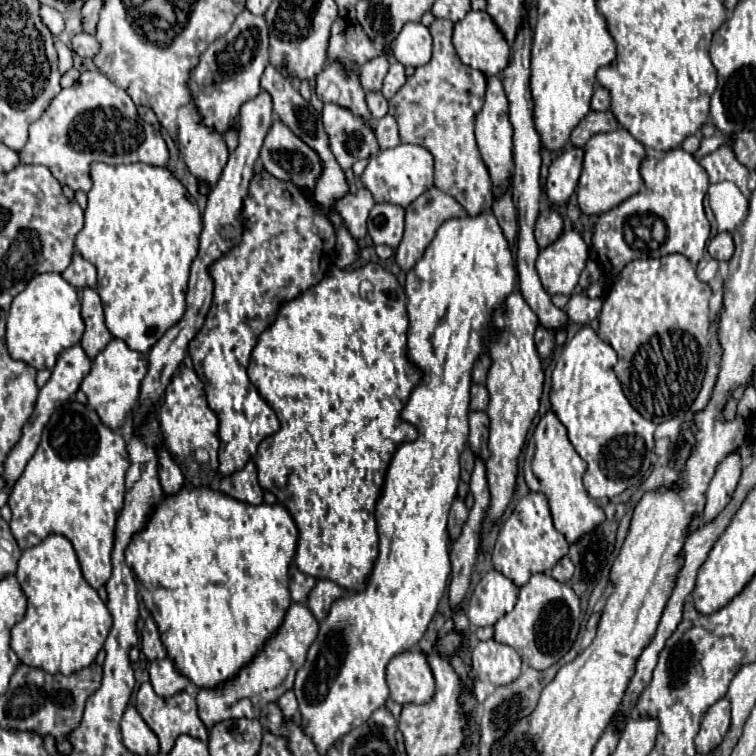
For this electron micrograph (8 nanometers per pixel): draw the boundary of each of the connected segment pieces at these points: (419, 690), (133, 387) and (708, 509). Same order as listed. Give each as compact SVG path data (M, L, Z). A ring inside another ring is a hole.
M422 650L396 654L386 666L390 698L398 704L426 704L434 696L434 676Z
M118 338L110 340L110 344L94 358L92 370L82 382L82 390L88 398L88 404L96 410L104 426L118 430L126 422L126 418L136 406L138 394L140 394L140 382L146 372L148 372L146 356L136 350L130 350L126 342Z
M730 452L716 468L716 474L706 490L706 504L704 504L704 512L702 512L702 520L704 524L712 522L722 510L724 506L730 502L736 484L740 480L742 474L742 466L740 466L740 456L736 452Z

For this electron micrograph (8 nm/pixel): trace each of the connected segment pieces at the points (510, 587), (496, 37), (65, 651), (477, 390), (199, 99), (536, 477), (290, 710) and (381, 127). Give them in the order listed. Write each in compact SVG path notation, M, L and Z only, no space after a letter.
M498 570L486 572L486 576L478 582L470 602L468 602L468 618L474 628L492 626L498 618L510 612L516 604L518 588L512 580L508 580Z
M470 10L464 20L456 22L452 40L454 40L454 48L456 48L456 54L460 56L460 60L464 64L480 70L484 76L496 76L498 72L504 70L504 66L510 60L510 44L488 12Z
M50 534L40 544L24 550L16 578L28 598L26 616L10 630L10 646L20 662L48 674L72 674L90 666L104 646L112 616L98 592L84 580L72 542Z
M474 384L472 386L472 400L470 400L470 408L472 410L486 410L488 408L488 390L484 384Z
M248 10L236 16L230 32L212 42L206 52L200 56L196 70L192 70L192 78L188 80L192 90L192 100L200 110L204 124L224 134L228 126L236 124L240 106L260 94L260 76L268 64L268 24L264 16L256 16Z
M548 410L540 422L532 438L528 440L524 454L524 480L530 490L546 494L550 502L550 512L554 518L556 530L560 530L570 542L576 542L584 530L592 530L596 522L604 522L604 512L582 486L582 474L586 470L586 462L576 454L574 446L568 440L566 426L556 418L552 410Z
M288 690L288 692L278 700L278 704L280 704L280 708L284 710L284 716L286 716L288 720L292 720L292 716L298 714L298 700L296 700L296 696L294 696L294 690Z
M386 114L384 118L380 118L380 120L376 122L376 136L380 138L380 148L382 148L382 150L400 144L400 138L398 138L398 124L396 124L394 116Z

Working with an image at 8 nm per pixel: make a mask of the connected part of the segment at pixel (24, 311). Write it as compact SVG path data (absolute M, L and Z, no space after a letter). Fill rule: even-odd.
M48 272L34 276L28 286L12 300L6 318L6 346L14 360L22 360L36 370L52 370L58 356L70 346L78 344L82 334L84 320L80 316L78 290L60 274Z

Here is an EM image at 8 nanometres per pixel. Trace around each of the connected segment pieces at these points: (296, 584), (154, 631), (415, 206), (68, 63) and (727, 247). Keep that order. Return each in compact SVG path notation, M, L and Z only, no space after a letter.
M290 564L290 572L288 572L288 588L290 588L290 596L294 602L306 602L308 592L312 590L312 586L316 584L314 576L302 574L294 564Z
M152 618L146 620L144 624L144 630L142 630L142 636L140 636L140 650L144 652L144 656L148 660L158 660L158 658L166 658L166 648L160 640L160 634L158 634L158 628L154 624Z
M430 188L426 190L420 198L416 198L408 208L406 208L406 226L404 226L404 238L400 242L400 246L396 248L396 262L398 266L408 272L410 268L414 268L414 264L422 258L424 250L428 248L428 244L432 242L436 230L442 226L442 222L450 220L450 218L464 218L466 210L448 194L444 194L438 188Z
M58 38L54 40L54 48L56 48L56 52L58 52L58 60L60 60L60 72L64 74L68 68L72 68L72 50L64 44L64 42L60 42Z
M720 232L708 242L708 254L716 260L730 260L732 250L734 250L734 240L732 234L728 232Z

